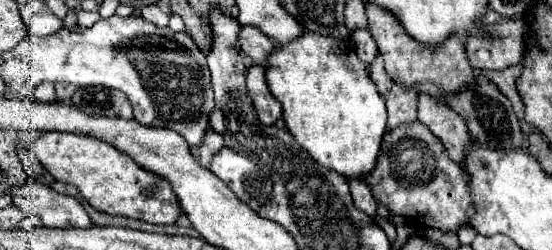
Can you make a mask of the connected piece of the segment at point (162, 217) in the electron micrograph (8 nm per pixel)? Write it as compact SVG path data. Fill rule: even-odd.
M48 132L34 140L32 152L56 180L74 184L82 198L100 212L138 218L150 224L176 224L182 216L182 206L166 178L144 170L128 154L122 154L104 140L68 132Z

